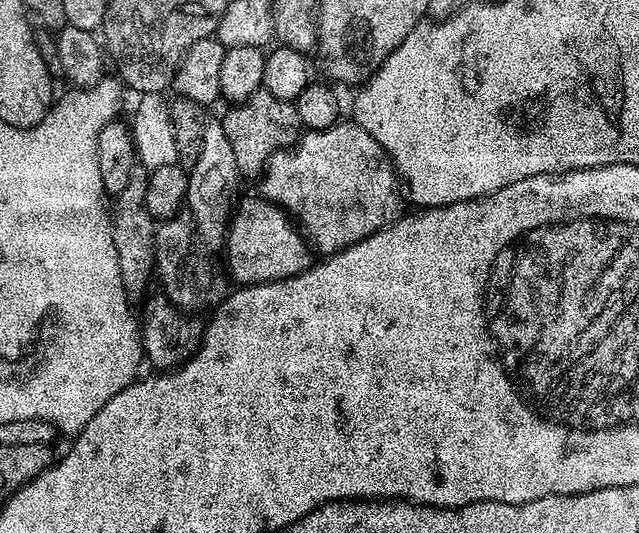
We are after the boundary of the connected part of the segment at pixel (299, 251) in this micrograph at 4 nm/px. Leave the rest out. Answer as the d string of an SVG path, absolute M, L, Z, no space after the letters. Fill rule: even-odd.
M248 196L245 200L243 197L237 203L226 229L228 272L240 286L285 280L305 272L314 260L301 229L293 223L288 213L277 204L256 196Z

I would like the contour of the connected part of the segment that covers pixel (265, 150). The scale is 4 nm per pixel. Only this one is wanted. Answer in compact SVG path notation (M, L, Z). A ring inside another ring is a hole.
M267 90L256 92L249 100L233 103L229 108L232 109L222 116L222 123L226 138L230 138L230 146L234 149L234 162L238 162L241 177L259 177L268 167L268 159L278 150L297 143L302 135L295 103L276 98Z

